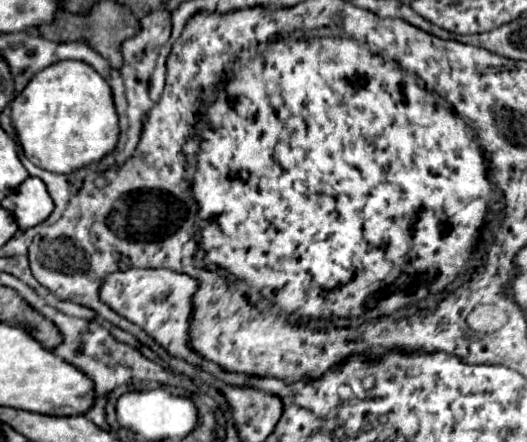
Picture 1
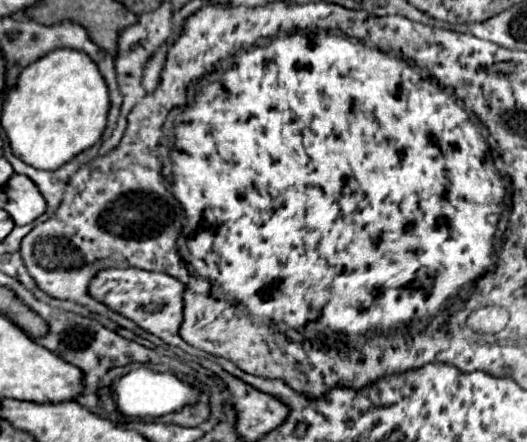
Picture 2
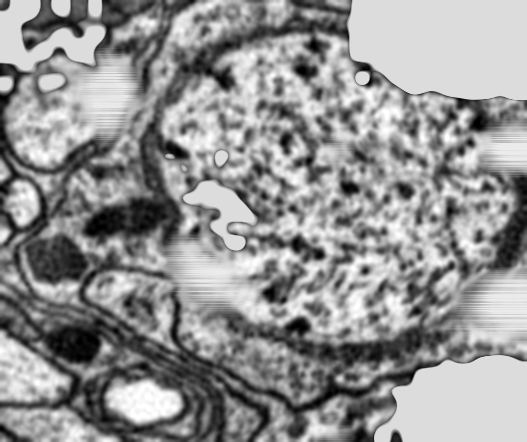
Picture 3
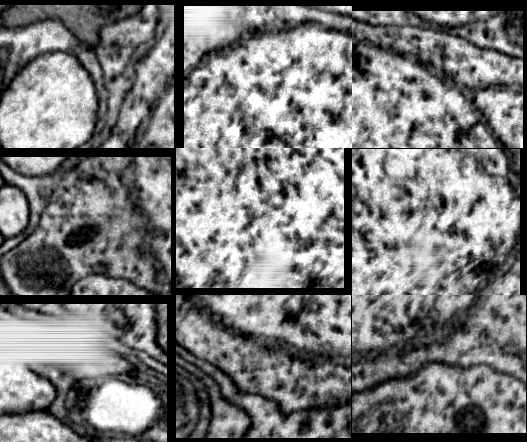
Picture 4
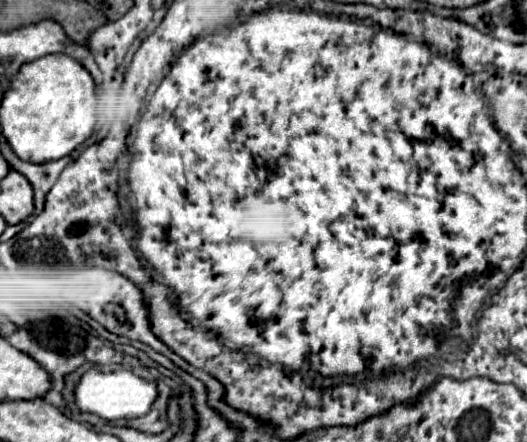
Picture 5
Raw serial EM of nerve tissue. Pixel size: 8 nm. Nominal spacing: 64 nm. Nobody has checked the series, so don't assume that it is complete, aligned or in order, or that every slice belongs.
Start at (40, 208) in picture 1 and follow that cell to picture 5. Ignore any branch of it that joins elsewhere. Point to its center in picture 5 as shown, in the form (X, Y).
(13, 197)

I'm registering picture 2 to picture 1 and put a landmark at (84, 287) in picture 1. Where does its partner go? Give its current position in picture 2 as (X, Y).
(83, 283)

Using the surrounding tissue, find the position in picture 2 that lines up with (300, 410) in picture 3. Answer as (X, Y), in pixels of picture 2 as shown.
(309, 415)

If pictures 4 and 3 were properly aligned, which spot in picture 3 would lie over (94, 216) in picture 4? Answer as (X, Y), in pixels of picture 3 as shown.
(99, 207)

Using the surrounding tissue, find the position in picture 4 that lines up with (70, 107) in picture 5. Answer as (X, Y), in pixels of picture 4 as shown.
(65, 106)

